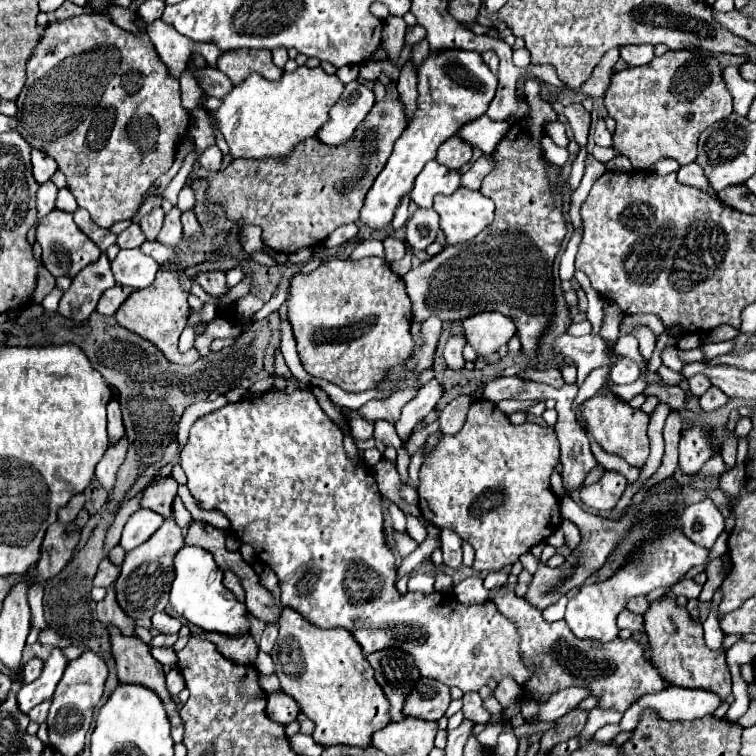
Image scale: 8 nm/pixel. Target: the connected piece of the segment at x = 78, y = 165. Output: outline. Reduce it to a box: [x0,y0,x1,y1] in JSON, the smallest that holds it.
[16,13,190,229]

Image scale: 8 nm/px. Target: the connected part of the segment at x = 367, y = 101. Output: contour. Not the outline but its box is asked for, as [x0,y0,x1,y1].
[316,81,374,145]

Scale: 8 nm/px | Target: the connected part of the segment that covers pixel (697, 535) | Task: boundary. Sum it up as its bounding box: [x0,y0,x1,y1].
[682,499,724,547]

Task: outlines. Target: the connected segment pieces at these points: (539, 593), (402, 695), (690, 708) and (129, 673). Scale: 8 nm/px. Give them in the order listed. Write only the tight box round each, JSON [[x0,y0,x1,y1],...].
[[524,497,632,609],[366,647,420,721],[622,685,722,731],[108,627,184,743]]

